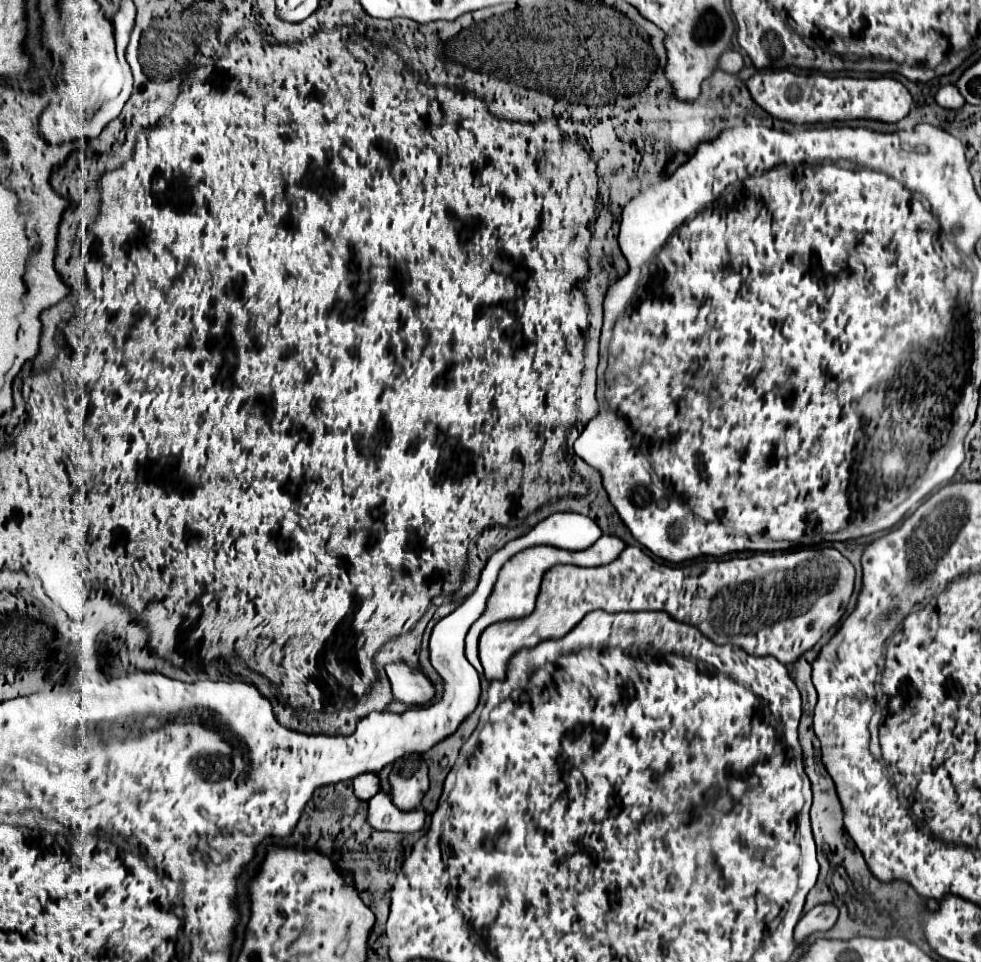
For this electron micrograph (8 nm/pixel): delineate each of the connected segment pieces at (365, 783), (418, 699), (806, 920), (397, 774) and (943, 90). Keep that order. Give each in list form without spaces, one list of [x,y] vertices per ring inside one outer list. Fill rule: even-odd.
[[[365,772],[357,778],[353,778],[353,788],[355,788],[355,796],[359,800],[371,800],[379,792],[379,778],[377,778],[377,774]]]
[[[387,664],[385,672],[391,682],[391,694],[397,702],[419,706],[427,704],[435,694],[433,684],[421,672],[413,672],[405,664]]]
[[[819,904],[819,906],[815,906],[795,926],[795,942],[801,944],[815,930],[829,930],[829,928],[833,928],[835,922],[837,922],[837,914],[839,914],[839,910],[833,904]]]
[[[419,754],[399,758],[389,774],[391,800],[401,812],[411,812],[421,806],[425,792],[429,790],[427,764]]]
[[[953,84],[941,86],[935,100],[937,100],[937,104],[941,108],[951,108],[951,110],[957,110],[957,108],[961,108],[965,104],[965,98],[959,94],[957,86],[953,86]]]

